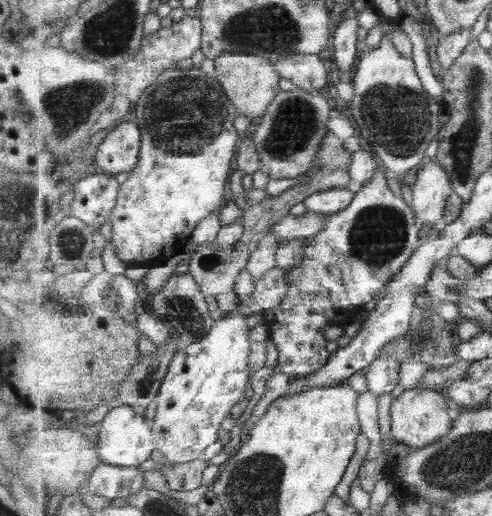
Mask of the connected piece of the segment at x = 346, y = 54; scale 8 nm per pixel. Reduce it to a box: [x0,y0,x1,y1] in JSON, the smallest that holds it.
[332,16,360,75]

